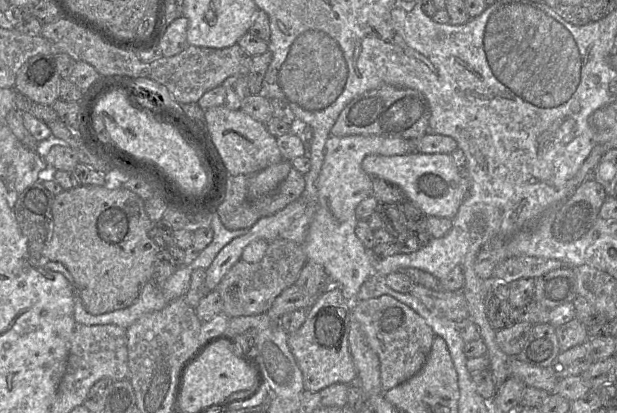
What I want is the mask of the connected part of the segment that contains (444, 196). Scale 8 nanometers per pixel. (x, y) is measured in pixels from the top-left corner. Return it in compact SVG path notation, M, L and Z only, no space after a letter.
M415 151L406 155L368 155L363 159L361 166L371 177L378 177L397 185L405 197L427 216L452 219L462 202L459 172L450 154L426 154Z

